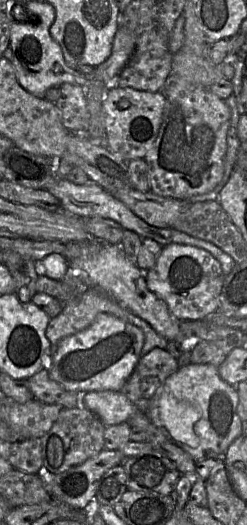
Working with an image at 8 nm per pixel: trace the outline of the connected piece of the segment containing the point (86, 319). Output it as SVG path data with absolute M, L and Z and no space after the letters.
M87 288L79 298L71 298L68 302L65 302L63 311L57 317L50 320L46 329L46 337L51 343L52 354L61 340L88 328L93 323L96 316L101 313L114 315L130 322L142 330L144 334L144 344L141 350L141 357L154 348L166 349L168 341L159 335L144 319L122 307L116 300L103 291L94 288Z

